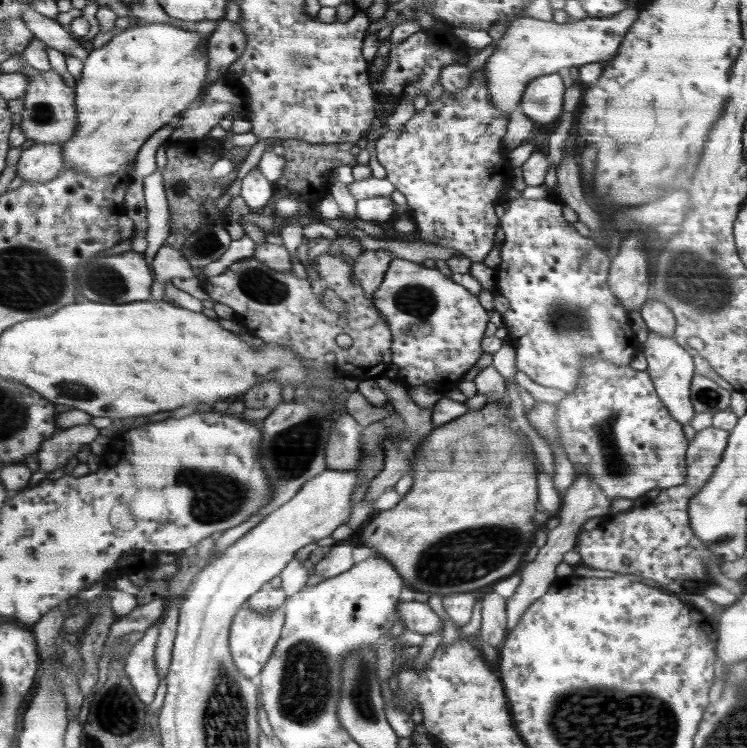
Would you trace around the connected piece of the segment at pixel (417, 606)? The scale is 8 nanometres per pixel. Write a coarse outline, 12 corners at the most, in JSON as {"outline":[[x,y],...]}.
{"outline":[[400,602],[406,629],[422,635],[441,632],[444,621],[428,603]]}

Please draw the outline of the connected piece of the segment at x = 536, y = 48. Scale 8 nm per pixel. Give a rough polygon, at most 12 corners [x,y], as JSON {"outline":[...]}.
{"outline":[[639,10],[516,18],[484,65],[510,116],[535,78],[610,63]]}

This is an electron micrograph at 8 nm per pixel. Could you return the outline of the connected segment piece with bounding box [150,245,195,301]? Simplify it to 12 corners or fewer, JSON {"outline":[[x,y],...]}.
{"outline":[[172,246],[158,249],[152,268],[152,301],[162,301],[167,280],[195,276]]}

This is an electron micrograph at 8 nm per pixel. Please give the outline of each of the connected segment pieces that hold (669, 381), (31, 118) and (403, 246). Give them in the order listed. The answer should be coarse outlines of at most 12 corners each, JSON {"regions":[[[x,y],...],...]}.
{"regions":[[[650,330],[646,372],[670,413],[692,424],[693,354]],[[26,64],[18,123],[35,143],[76,132],[75,89]],[[360,229],[366,250],[386,249],[393,258],[422,263],[426,258],[448,260],[458,252],[452,248],[372,239]]]}

